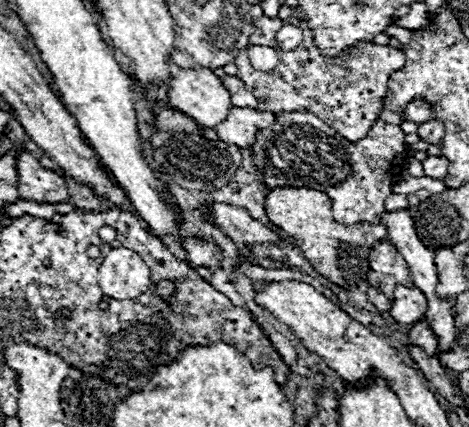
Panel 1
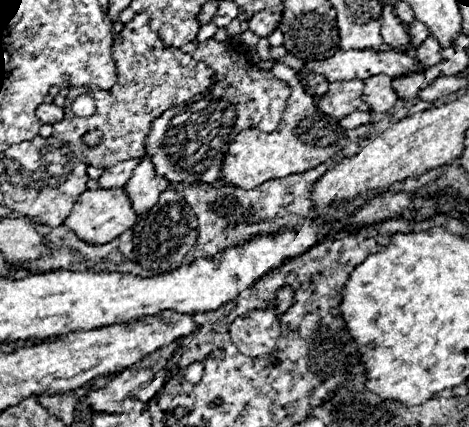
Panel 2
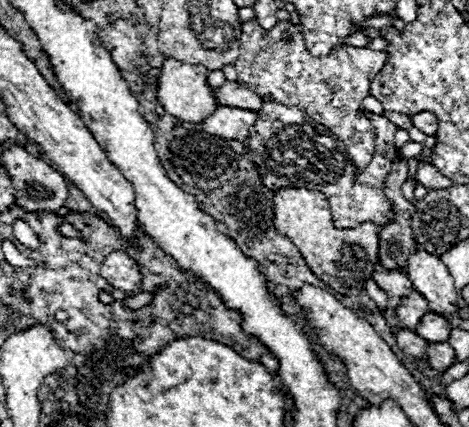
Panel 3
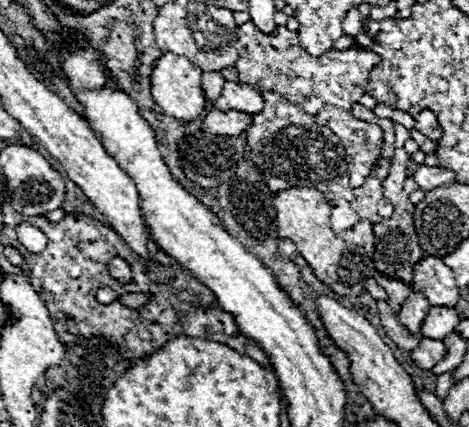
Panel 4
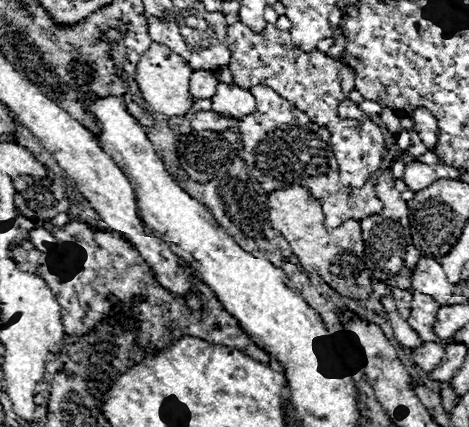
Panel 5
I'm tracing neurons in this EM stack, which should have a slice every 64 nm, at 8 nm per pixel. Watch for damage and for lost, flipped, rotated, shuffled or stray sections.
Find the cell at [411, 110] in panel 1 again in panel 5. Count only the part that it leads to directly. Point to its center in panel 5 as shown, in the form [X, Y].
[425, 123]

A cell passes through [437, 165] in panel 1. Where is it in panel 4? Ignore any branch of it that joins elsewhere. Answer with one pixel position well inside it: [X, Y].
[428, 177]

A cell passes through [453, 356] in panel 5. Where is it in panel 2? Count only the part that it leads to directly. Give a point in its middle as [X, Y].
[429, 52]

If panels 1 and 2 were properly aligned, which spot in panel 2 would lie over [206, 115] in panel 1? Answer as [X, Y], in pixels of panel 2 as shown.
[125, 211]

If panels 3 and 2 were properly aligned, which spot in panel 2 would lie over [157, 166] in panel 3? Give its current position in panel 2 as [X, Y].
[154, 275]

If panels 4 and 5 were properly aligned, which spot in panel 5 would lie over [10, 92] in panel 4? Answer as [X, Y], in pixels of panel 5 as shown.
[2, 90]

